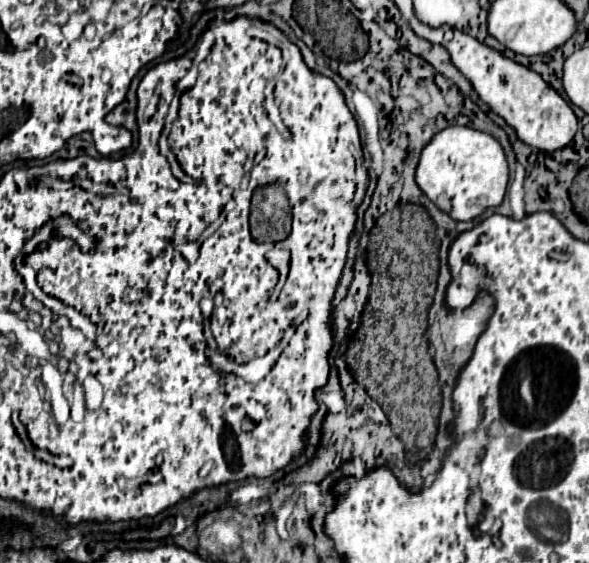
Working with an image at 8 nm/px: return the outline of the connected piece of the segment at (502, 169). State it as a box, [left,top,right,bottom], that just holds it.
[415,126,509,220]

